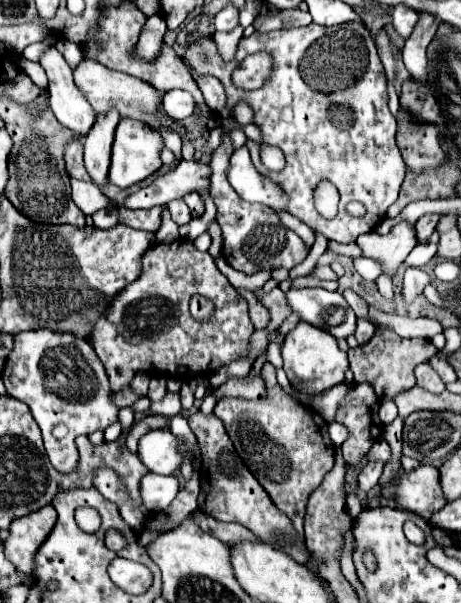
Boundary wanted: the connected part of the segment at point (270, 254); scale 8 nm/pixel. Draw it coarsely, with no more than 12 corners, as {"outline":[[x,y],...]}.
{"outline":[[230,129],[212,153],[222,255],[254,275],[300,265],[304,241],[266,205],[226,179]]}

